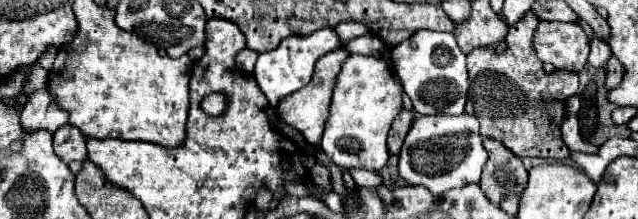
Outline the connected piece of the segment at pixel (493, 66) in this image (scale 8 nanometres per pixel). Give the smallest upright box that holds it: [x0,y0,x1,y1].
[465,48,577,160]

